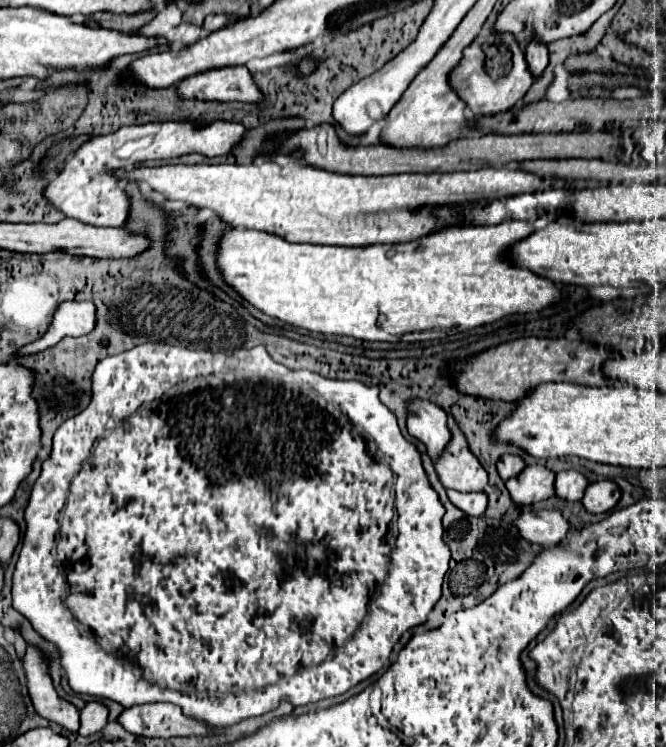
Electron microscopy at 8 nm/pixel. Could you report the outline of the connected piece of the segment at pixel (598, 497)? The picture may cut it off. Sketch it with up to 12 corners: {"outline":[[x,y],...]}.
{"outline":[[612,481],[586,487],[582,505],[590,513],[608,513],[620,499]]}

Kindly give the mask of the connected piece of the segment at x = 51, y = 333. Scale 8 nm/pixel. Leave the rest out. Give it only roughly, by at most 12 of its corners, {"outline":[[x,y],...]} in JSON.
{"outline":[[66,301],[48,333],[24,353],[44,351],[66,335],[80,337],[96,327],[92,301]]}

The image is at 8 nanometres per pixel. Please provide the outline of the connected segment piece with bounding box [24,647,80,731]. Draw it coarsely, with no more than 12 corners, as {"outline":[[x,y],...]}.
{"outline":[[28,647],[24,669],[36,713],[78,731],[80,713],[52,687],[46,663]]}

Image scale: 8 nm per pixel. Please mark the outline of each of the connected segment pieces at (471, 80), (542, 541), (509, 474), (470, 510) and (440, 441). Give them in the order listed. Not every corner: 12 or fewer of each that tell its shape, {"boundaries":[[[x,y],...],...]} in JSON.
{"boundaries":[[[492,29],[452,73],[474,117],[508,111],[534,81],[520,43]],[[528,511],[514,521],[530,543],[554,547],[570,531],[560,511]],[[518,455],[498,459],[500,479],[516,477],[526,465]],[[448,491],[448,499],[466,515],[482,517],[486,493]],[[410,403],[408,433],[432,463],[452,439],[448,415],[434,403]]]}

